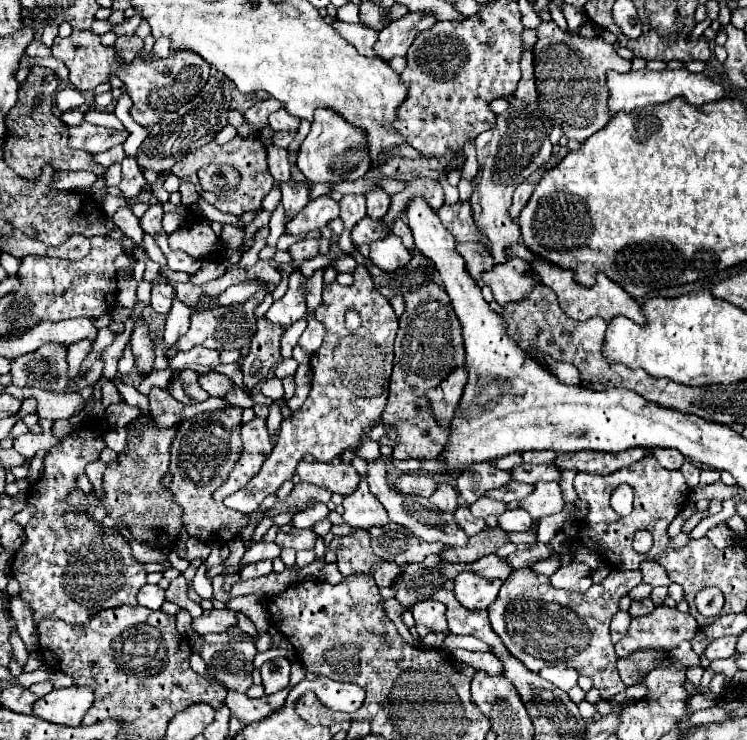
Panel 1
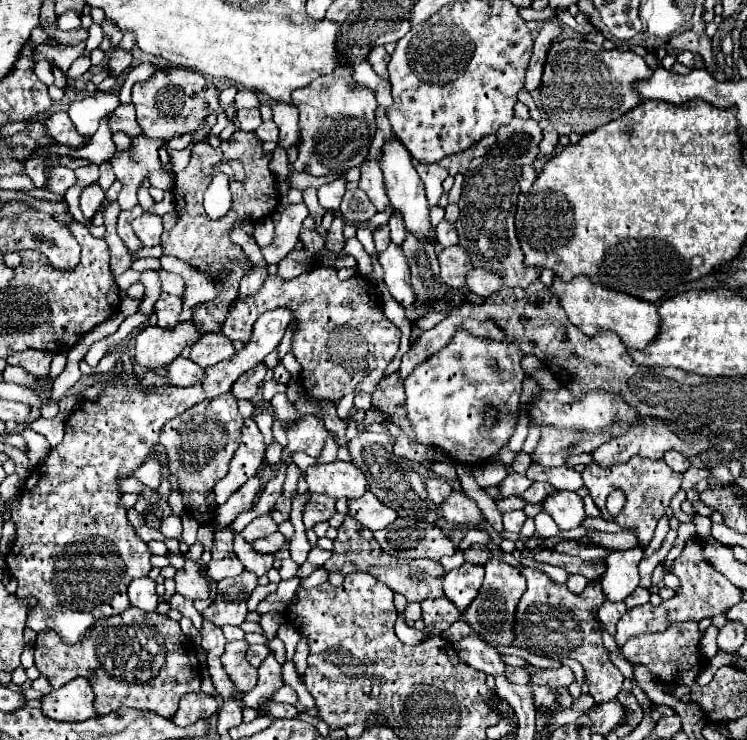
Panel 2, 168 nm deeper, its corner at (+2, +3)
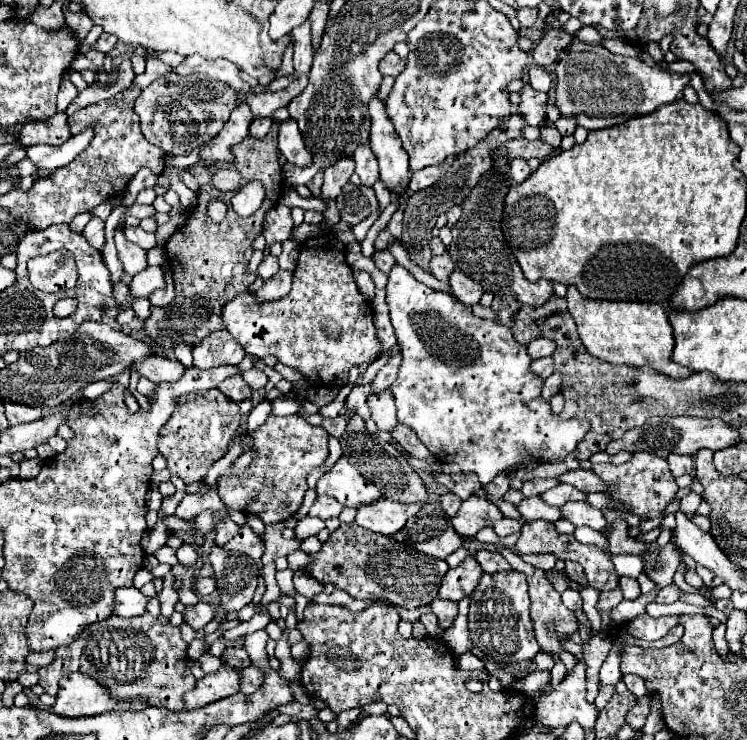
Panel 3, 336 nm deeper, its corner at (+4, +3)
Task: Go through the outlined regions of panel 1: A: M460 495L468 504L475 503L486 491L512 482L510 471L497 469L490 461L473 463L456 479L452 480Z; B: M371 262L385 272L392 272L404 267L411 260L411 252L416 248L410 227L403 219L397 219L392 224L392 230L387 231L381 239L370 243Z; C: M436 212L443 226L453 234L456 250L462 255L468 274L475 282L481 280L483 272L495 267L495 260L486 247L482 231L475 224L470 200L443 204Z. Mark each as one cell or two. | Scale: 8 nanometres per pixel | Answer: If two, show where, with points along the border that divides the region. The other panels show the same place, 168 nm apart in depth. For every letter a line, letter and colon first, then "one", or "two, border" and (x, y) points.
A: one
B: two, border (391, 232), (399, 238), (410, 252)
C: two, border (484, 241), (461, 241), (457, 244)

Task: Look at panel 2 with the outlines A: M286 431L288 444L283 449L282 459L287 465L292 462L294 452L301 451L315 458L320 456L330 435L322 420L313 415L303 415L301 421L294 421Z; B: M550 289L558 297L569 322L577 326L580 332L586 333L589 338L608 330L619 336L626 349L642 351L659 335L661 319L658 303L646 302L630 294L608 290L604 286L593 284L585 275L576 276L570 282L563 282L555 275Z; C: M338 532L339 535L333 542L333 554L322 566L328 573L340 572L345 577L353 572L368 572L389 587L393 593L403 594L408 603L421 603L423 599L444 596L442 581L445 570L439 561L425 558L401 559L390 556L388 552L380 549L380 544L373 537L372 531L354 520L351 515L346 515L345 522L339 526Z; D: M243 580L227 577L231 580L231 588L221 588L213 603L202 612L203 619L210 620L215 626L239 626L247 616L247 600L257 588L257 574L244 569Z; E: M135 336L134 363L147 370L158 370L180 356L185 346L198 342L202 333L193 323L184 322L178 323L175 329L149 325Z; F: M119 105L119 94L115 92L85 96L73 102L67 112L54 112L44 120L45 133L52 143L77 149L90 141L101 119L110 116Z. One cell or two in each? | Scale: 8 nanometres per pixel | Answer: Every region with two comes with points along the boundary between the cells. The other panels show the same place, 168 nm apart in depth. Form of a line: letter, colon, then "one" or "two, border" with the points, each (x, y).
A: one
B: one
C: one
D: one
E: one
F: two, border (67, 111), (73, 126), (85, 142)

